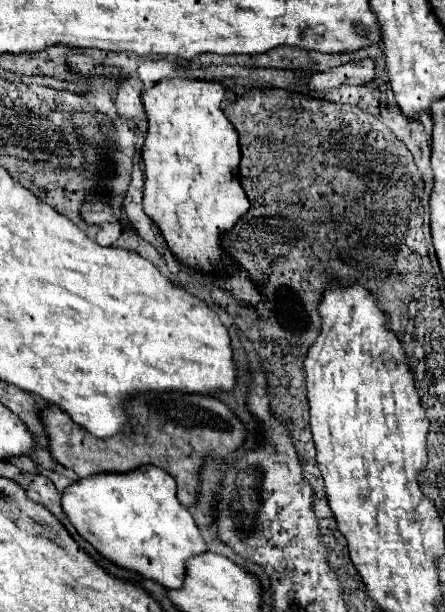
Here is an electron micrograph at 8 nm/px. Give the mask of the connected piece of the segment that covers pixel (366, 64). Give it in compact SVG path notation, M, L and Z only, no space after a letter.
M364 58L364 60L344 64L340 68L328 70L328 72L316 72L310 78L310 88L328 90L328 88L336 88L340 84L368 84L376 78L374 68L376 68L376 60Z

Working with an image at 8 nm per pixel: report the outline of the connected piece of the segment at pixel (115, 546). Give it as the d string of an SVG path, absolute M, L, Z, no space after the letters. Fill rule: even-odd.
M142 466L134 472L112 472L112 474L98 474L88 476L82 480L76 480L74 484L66 486L62 492L62 510L70 524L76 528L80 538L84 538L88 544L96 548L96 552L116 564L122 570L136 572L144 578L150 578L164 588L182 588L184 580L184 562L200 552L206 552L206 542L200 536L200 530L190 516L188 508L182 506L176 498L176 482L174 478L154 466Z

